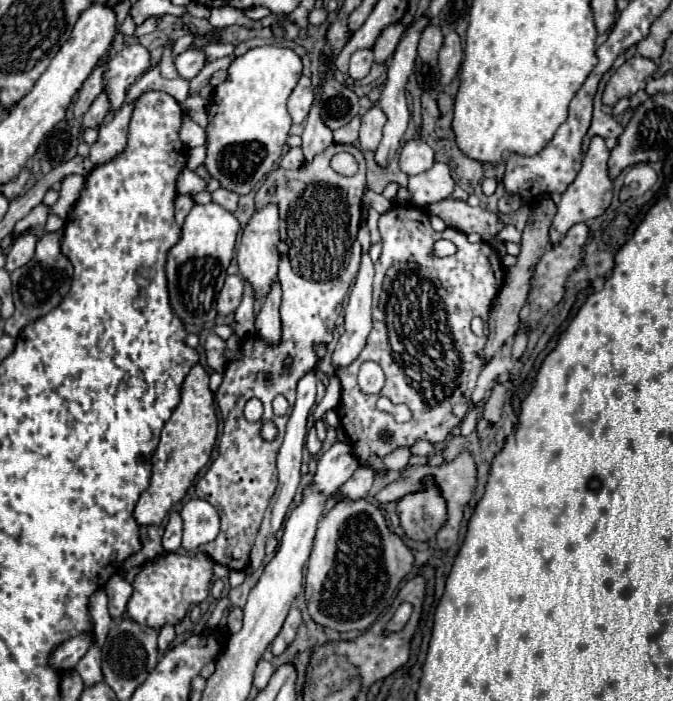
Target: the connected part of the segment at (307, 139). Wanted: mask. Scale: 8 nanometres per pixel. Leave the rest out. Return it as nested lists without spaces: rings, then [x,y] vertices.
[[[319,100],[313,102],[311,112],[305,120],[305,132],[303,132],[303,154],[305,162],[311,162],[315,154],[321,154],[327,146],[333,144],[333,132],[321,122],[319,118]]]

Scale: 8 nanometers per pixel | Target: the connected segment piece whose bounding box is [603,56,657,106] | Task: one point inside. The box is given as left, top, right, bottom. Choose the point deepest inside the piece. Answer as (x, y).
(627, 80)

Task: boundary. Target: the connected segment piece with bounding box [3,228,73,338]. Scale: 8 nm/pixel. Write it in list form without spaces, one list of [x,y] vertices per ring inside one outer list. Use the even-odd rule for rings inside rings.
[[[63,228],[55,230],[55,232],[43,232],[39,236],[37,248],[35,248],[35,256],[31,262],[27,262],[27,266],[21,266],[19,270],[11,272],[11,282],[13,282],[13,302],[15,302],[15,314],[5,320],[3,330],[5,334],[17,338],[19,332],[31,324],[33,320],[41,318],[43,314],[51,312],[55,306],[59,306],[59,302],[65,298],[65,294],[71,288],[71,274],[73,274],[73,266],[71,262],[63,256],[61,252],[61,238],[63,238]]]

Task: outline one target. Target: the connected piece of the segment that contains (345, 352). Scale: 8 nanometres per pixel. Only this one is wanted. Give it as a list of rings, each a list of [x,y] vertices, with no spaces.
[[[367,252],[361,254],[357,280],[349,292],[349,304],[345,308],[345,334],[339,338],[333,352],[333,366],[351,364],[363,350],[371,332],[371,282],[373,262]]]

